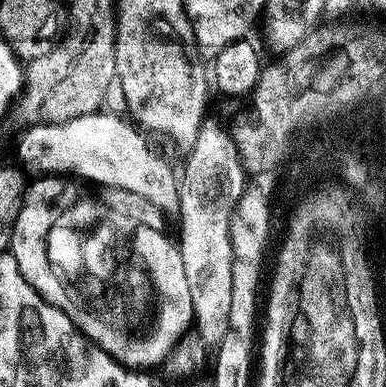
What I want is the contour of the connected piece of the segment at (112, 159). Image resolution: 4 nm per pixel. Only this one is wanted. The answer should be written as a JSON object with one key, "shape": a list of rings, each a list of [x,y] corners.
{"shape":[[[104,114],[74,117],[65,123],[48,122],[48,131],[40,131],[40,159],[52,159],[52,167],[76,167],[73,176],[89,179],[92,183],[101,183],[104,187],[110,187],[109,189],[138,193],[147,204],[153,203],[162,211],[175,212],[180,205],[177,174],[173,174],[171,169],[148,148],[147,141],[143,139],[145,136],[127,118],[124,120],[116,115]]]}

